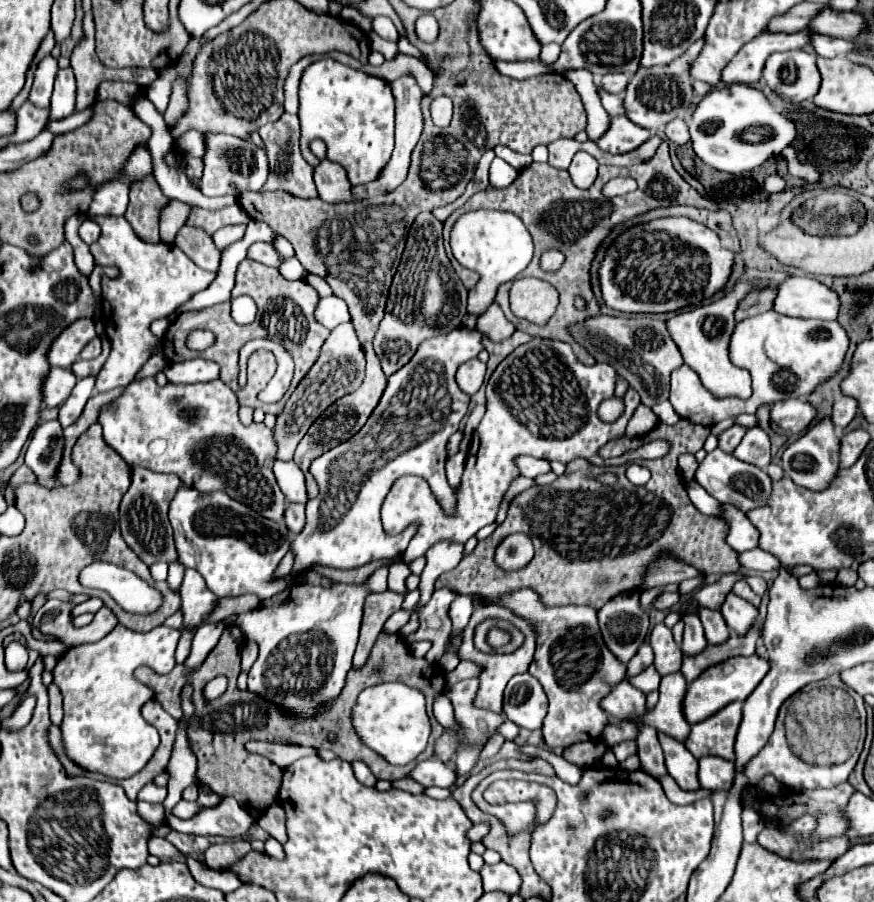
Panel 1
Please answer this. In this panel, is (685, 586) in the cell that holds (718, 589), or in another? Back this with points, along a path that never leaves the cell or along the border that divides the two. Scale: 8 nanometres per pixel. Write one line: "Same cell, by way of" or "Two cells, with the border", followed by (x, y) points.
Two cells, with the border (684, 598), (687, 597), (689, 594), (694, 593), (694, 591), (700, 589), (700, 587), (703, 587), (707, 581)

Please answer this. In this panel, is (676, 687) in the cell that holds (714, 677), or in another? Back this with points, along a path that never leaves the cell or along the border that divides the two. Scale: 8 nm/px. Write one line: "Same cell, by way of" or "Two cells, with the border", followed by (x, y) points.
Two cells, with the border (687, 684), (687, 691), (684, 695), (684, 700), (682, 703), (682, 711), (684, 717), (687, 719), (687, 722), (691, 724)

